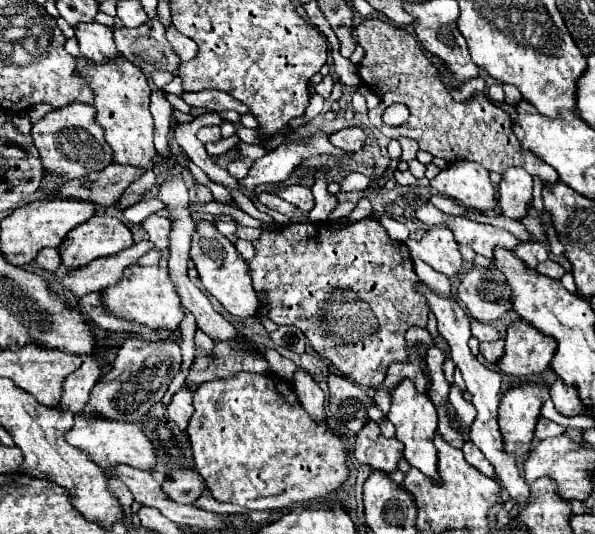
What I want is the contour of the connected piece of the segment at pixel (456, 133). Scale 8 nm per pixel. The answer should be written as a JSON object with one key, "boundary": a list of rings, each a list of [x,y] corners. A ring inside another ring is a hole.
{"boundary":[[[368,18],[356,28],[356,40],[364,48],[364,58],[358,66],[362,82],[380,98],[380,104],[370,110],[368,116],[384,136],[412,138],[418,142],[420,150],[426,150],[432,156],[444,158],[448,162],[464,158],[478,162],[486,170],[498,174],[504,174],[504,170],[510,166],[522,166],[532,176],[538,176],[544,186],[556,184],[556,180],[560,180],[552,166],[520,146],[512,132],[510,116],[502,108],[494,106],[484,94],[474,94],[474,98],[466,102],[454,102],[442,82],[438,68],[430,62],[410,32],[390,26],[382,20]],[[392,102],[400,102],[410,110],[410,118],[400,126],[388,126],[382,120],[384,110],[392,106]]]}

